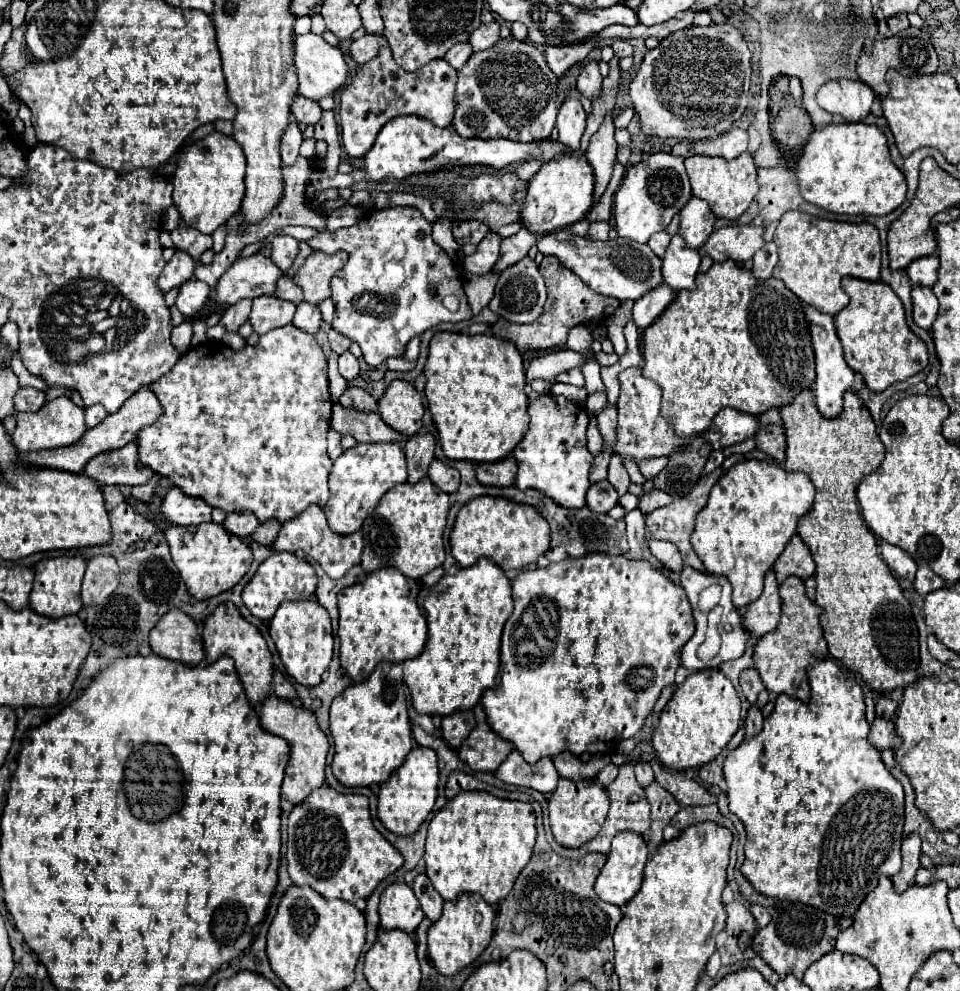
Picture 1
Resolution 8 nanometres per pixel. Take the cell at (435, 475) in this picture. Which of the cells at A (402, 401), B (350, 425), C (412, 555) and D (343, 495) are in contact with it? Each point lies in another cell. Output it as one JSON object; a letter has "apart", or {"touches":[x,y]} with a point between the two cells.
{"A":"apart","B":"apart","C":{"touches":[437,487]},"D":"apart"}

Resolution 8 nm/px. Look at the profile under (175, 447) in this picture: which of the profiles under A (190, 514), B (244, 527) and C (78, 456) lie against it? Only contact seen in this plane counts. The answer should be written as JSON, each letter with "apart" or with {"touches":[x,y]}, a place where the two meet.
{"A":{"touches":[193,496]},"B":{"touches":[248,511]},"C":{"touches":[160,414]}}

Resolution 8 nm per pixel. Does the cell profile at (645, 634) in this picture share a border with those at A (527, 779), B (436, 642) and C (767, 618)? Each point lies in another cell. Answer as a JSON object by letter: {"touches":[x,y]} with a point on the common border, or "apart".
{"A":{"touches":[530,762]},"B":{"touches":[500,642]},"C":"apart"}

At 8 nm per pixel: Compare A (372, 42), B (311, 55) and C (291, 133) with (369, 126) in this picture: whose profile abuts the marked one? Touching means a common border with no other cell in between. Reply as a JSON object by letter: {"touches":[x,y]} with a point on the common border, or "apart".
{"A":{"touches":[375,57]},"B":{"touches":[346,83]},"C":"apart"}

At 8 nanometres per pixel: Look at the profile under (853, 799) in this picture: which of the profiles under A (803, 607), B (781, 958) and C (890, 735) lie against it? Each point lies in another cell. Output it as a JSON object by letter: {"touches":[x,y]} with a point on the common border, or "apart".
{"A":{"touches":[808,683]},"B":{"touches":[815,908]},"C":{"touches":[870,742]}}

